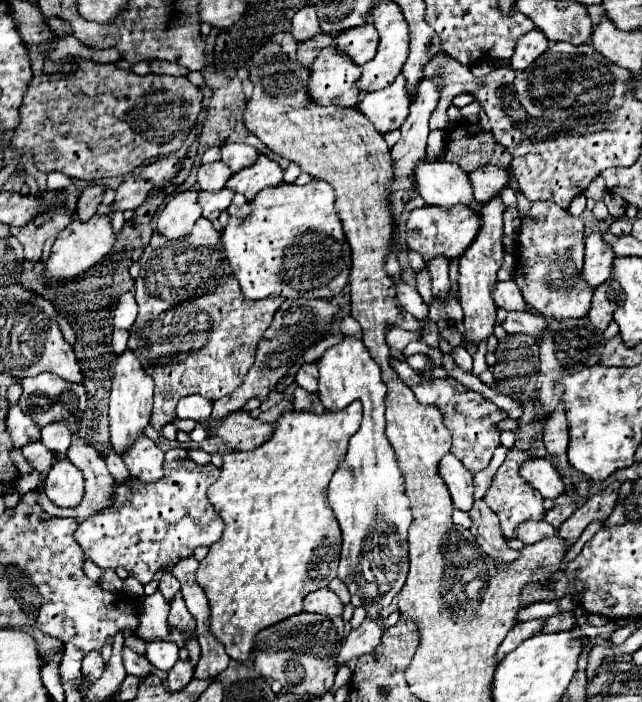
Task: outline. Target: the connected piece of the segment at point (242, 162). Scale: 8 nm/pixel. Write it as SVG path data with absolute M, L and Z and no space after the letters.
M226 143L222 145L222 161L234 171L238 173L240 169L246 169L248 165L256 163L258 157L258 149L250 147L250 145L236 145L236 143Z

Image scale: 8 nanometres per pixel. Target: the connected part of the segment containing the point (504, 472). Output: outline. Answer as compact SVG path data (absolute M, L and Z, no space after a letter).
M510 449L508 455L506 455L506 461L500 465L494 481L492 481L492 487L488 489L484 501L486 505L498 515L500 519L500 525L502 525L502 531L504 531L504 537L506 539L516 539L516 529L518 525L522 525L524 521L542 521L546 509L542 505L542 497L540 493L536 493L536 489L532 489L532 485L528 485L522 477L520 477L520 465L524 465L524 461L532 459L534 455L530 455L528 451L522 451L522 449Z

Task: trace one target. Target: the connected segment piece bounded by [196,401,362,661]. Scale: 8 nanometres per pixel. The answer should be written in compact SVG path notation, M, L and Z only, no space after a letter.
M354 401L352 405L348 405L346 409L342 409L338 413L326 411L324 415L316 415L316 413L308 413L308 411L288 411L288 413L284 413L274 423L276 431L274 431L274 435L264 445L260 445L254 451L246 451L246 453L236 453L234 451L234 453L226 453L224 455L222 475L208 489L208 499L210 499L212 507L216 509L216 513L220 515L220 519L224 521L224 533L222 533L220 541L216 541L210 547L210 553L200 561L200 567L196 571L196 581L198 581L198 585L204 589L204 593L208 597L208 605L210 605L210 631L226 647L226 653L232 659L246 661L250 657L252 649L254 649L256 633L260 633L260 629L266 629L268 625L276 625L278 621L284 621L284 619L288 619L292 615L302 613L304 597L308 593L316 591L316 589L328 587L328 583L336 577L342 537L340 537L340 527L338 527L338 521L336 521L336 517L332 513L332 507L328 505L328 483L330 483L338 463L344 459L344 453L348 449L348 439L358 431L360 419L362 419L362 405L360 405L360 401Z

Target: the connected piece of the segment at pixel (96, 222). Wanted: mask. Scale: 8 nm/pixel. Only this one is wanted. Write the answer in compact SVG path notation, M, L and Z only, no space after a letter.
M94 215L90 221L82 223L80 219L74 219L58 237L56 243L52 247L52 255L50 259L44 263L46 277L52 279L68 279L68 277L76 277L80 273L84 273L86 269L90 269L92 265L96 265L104 255L108 255L114 247L116 235L112 229L112 221L108 215Z

